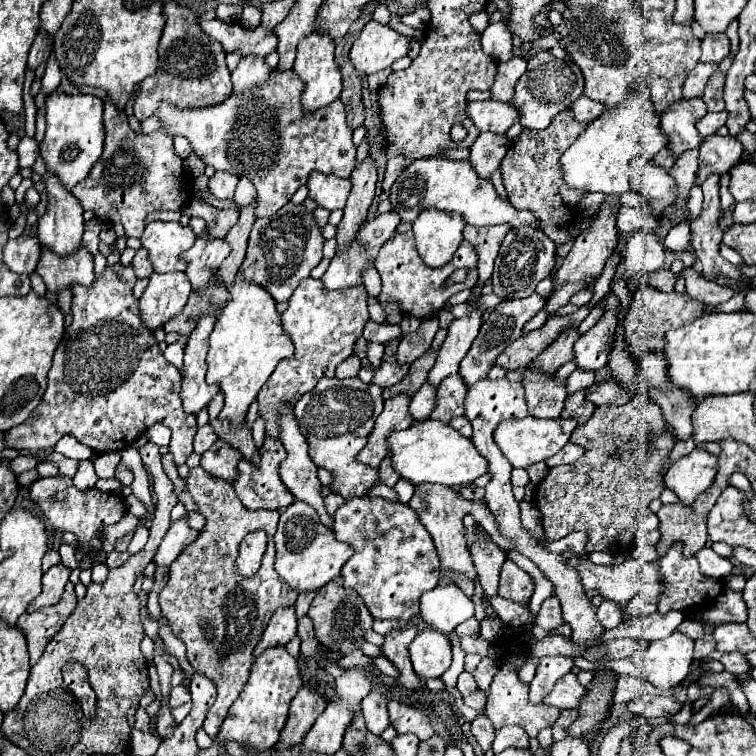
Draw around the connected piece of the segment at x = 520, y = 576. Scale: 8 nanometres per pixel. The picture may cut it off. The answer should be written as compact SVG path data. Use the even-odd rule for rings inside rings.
M507 560L503 564L503 570L501 570L497 594L501 598L529 606L529 598L533 594L533 582L531 582L527 572L523 572L515 562Z

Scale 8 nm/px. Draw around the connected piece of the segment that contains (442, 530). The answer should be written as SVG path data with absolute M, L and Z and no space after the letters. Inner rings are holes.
M415 486L415 494L409 500L409 506L417 512L421 524L429 530L429 534L433 536L433 542L437 546L439 558L441 558L441 580L439 584L447 584L451 582L449 578L445 578L443 574L447 570L457 570L457 572L465 572L469 578L475 578L475 568L473 568L473 560L467 552L467 542L465 542L465 526L463 526L463 516L471 514L476 523L482 525L484 530L492 537L492 540L503 550L513 549L514 545L510 540L499 534L499 529L495 517L487 506L483 504L475 504L465 500L457 490L449 488L449 486ZM479 506L479 510L477 510Z

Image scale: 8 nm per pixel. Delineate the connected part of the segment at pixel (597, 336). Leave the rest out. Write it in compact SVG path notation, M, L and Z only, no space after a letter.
M607 310L601 320L575 342L575 364L583 370L599 370L609 362L609 350L617 328L617 312Z

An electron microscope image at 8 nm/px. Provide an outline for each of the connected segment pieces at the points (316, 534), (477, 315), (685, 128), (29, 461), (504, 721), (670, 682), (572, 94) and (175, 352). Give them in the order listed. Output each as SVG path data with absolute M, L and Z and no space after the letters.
M301 500L293 502L281 512L279 528L273 540L277 546L275 570L297 592L319 590L321 586L337 578L341 574L343 564L353 556L353 548L345 542L339 542L335 538L335 532L321 524L319 514L307 502Z
M479 294L471 296L467 300L467 304L471 306L471 312L463 318L453 320L449 326L449 332L447 332L447 338L445 338L441 350L439 350L437 362L431 368L429 378L427 378L427 382L431 382L435 388L441 384L443 378L459 372L459 362L465 358L473 340L477 338L477 332L481 328L481 316L483 316L483 310L475 308L477 300L479 300Z
M701 96L691 100L673 102L661 116L661 130L669 136L669 148L679 158L685 150L697 148L701 144L701 136L695 130L695 122L707 114L707 106Z
M20 454L17 458L13 458L11 462L9 462L9 468L15 472L15 474L21 474L21 472L25 472L28 469L34 467L38 462L37 459L31 457L28 458L26 456L22 456Z
M503 638L499 642L499 646L501 646L503 652L501 652L501 658L497 662L497 674L493 676L493 682L491 682L491 690L489 690L489 698L487 698L487 706L485 706L485 716L493 722L495 730L499 730L503 726L519 724L519 726L525 728L529 738L537 738L539 730L543 730L547 726L553 726L561 712L557 708L551 708L551 706L529 704L529 700L527 700L529 686L523 684L517 676L517 670L513 670L513 662L517 660L517 654L521 654L525 650L521 638Z
M681 632L649 644L645 654L645 672L653 678L659 690L679 686L691 672L695 642Z
M539 52L535 58L529 60L527 72L519 78L515 88L515 98L511 100L513 106L519 108L523 128L543 130L551 124L551 120L561 112L571 108L571 104L583 94L583 74L579 68L569 60L557 60L549 52Z
M179 336L179 340L173 342L173 344L169 344L167 350L163 352L163 356L165 356L173 366L177 366L179 370L183 370L183 364L181 364L181 362L183 362L185 344L187 344L187 338L185 338L185 336Z

